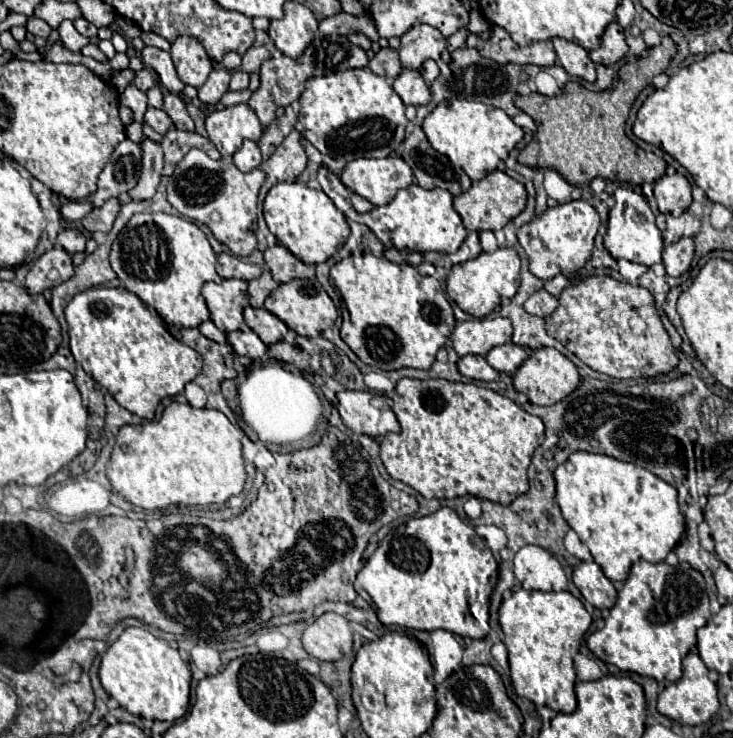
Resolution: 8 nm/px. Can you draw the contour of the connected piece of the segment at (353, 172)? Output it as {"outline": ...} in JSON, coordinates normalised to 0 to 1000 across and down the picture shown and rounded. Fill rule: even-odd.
{"outline":[[[546,211],[491,214],[475,220],[464,244],[472,255],[505,271],[510,279],[529,276],[540,257],[565,249],[562,228]]]}

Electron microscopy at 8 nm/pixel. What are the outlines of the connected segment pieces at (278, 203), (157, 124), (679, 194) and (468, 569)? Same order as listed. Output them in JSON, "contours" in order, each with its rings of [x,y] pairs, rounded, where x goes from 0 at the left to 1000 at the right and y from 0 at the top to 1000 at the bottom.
{"contours":[[[[409,247],[377,249],[360,271],[360,295],[379,328],[404,344],[404,350],[415,358],[445,355],[477,320],[472,293],[456,279],[456,274],[439,257],[426,257]]],[[[202,146],[199,154],[196,154],[196,165],[205,168],[216,182],[226,182],[235,171],[235,163],[232,157],[224,152],[224,149],[213,149],[213,146]]],[[[933,236],[903,238],[892,249],[892,266],[903,290],[928,293],[944,276],[944,252]]],[[[600,688],[592,696],[562,702],[554,710],[538,715],[502,756],[488,775],[483,797],[488,805],[499,805],[513,824],[516,840],[527,848],[554,848],[565,854],[611,854],[630,864],[658,867],[668,856],[668,808],[679,791],[679,762],[663,734],[647,715],[633,710],[617,688]]]]}

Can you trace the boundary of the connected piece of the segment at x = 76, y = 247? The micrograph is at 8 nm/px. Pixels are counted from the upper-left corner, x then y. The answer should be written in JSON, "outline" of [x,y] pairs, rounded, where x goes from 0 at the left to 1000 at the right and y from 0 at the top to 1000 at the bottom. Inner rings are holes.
{"outline":[[[104,309],[85,312],[76,325],[79,325],[79,331],[82,331],[87,339],[93,339],[93,341],[98,341],[98,344],[112,341],[115,333],[117,333],[117,320],[115,320],[109,312],[104,312]]]}

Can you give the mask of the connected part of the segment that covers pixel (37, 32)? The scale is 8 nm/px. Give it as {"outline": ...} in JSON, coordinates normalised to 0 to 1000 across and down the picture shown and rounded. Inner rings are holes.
{"outline":[[[44,22],[44,24],[38,27],[35,38],[38,38],[38,43],[44,43],[46,49],[57,49],[57,51],[65,51],[65,46],[68,46],[68,41],[71,41],[60,27],[55,27],[55,24],[49,24],[49,22]]]}

